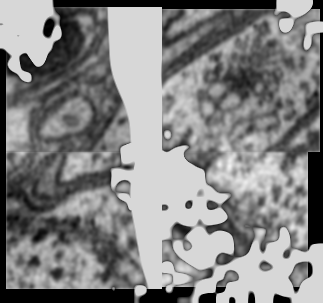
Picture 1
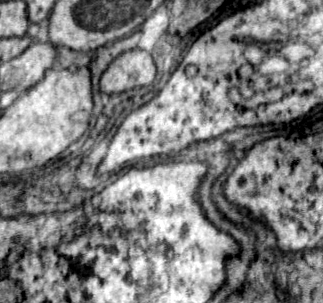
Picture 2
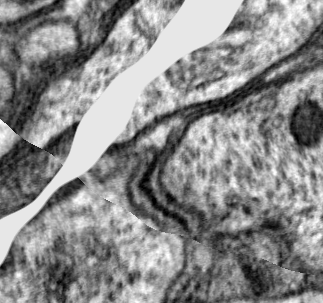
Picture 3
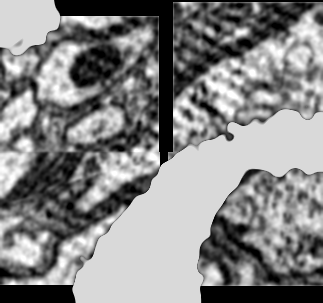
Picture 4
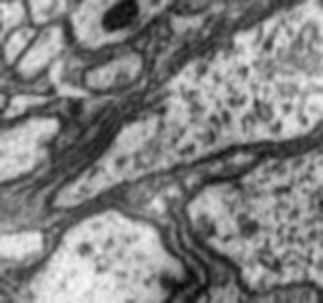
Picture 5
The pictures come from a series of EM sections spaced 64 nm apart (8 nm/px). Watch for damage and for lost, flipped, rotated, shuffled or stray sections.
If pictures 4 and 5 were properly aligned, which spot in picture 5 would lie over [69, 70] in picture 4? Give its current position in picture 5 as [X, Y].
[91, 19]

